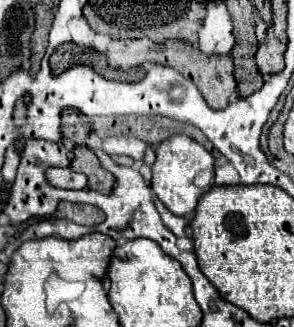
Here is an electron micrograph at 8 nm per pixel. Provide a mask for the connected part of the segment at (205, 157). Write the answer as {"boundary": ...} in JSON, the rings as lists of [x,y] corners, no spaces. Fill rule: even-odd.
{"boundary":[[[177,134],[177,136],[171,136],[171,138],[163,140],[155,148],[155,152],[157,152],[157,160],[151,166],[151,170],[153,170],[153,180],[151,180],[153,194],[175,216],[187,216],[187,214],[191,214],[195,210],[199,198],[215,184],[213,180],[207,186],[197,186],[197,182],[195,182],[199,178],[199,174],[203,174],[203,172],[213,174],[215,160],[213,160],[211,152],[207,152],[201,144],[197,144],[193,138],[183,136],[183,134]]]}

